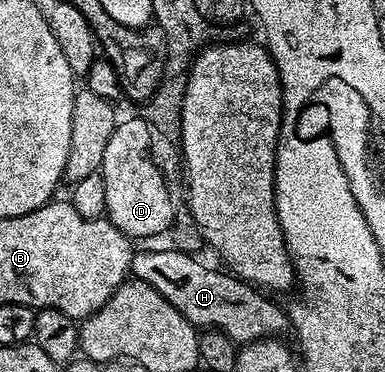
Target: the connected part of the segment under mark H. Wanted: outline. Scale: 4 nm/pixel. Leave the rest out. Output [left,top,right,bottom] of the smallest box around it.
[129,246,290,346]

